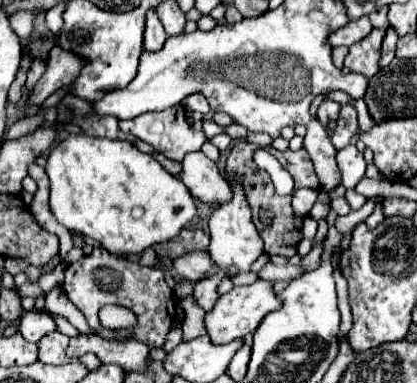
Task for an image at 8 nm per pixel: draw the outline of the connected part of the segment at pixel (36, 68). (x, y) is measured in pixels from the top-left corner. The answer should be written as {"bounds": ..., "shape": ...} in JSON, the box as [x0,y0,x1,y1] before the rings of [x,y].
{"bounds":[26,60,46,94],"shape":[[[34,60],[29,71],[27,72],[27,80],[26,80],[26,88],[28,90],[28,94],[31,93],[33,87],[37,83],[37,81],[41,78],[46,69],[46,63],[40,60]]]}

